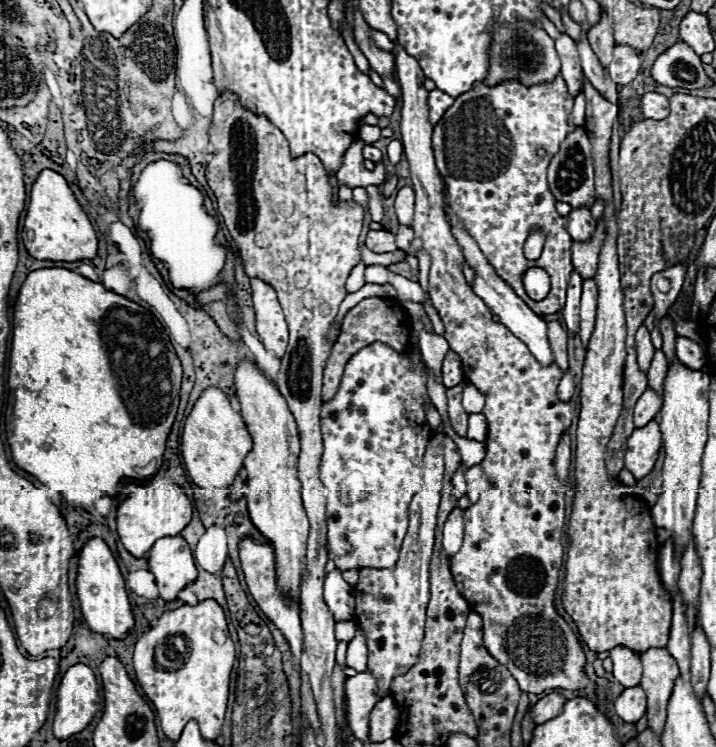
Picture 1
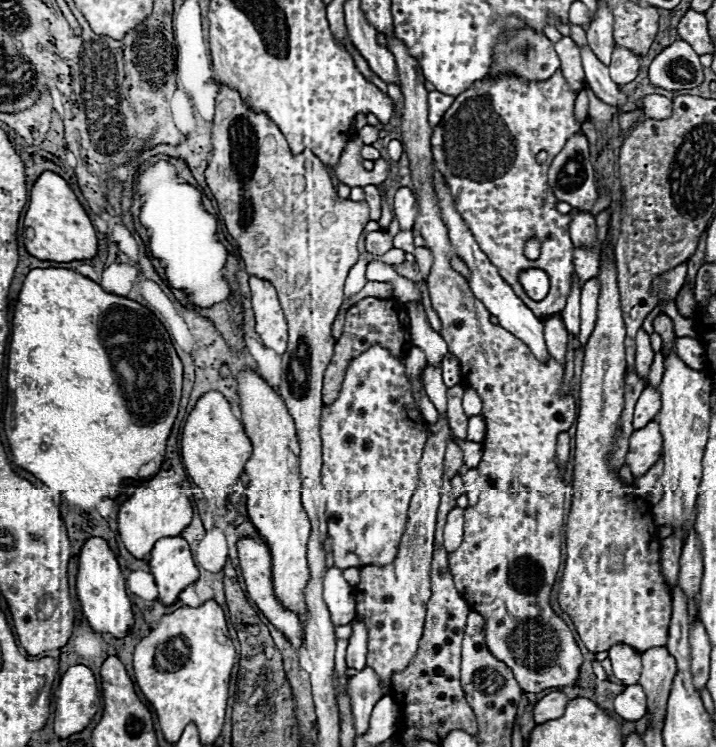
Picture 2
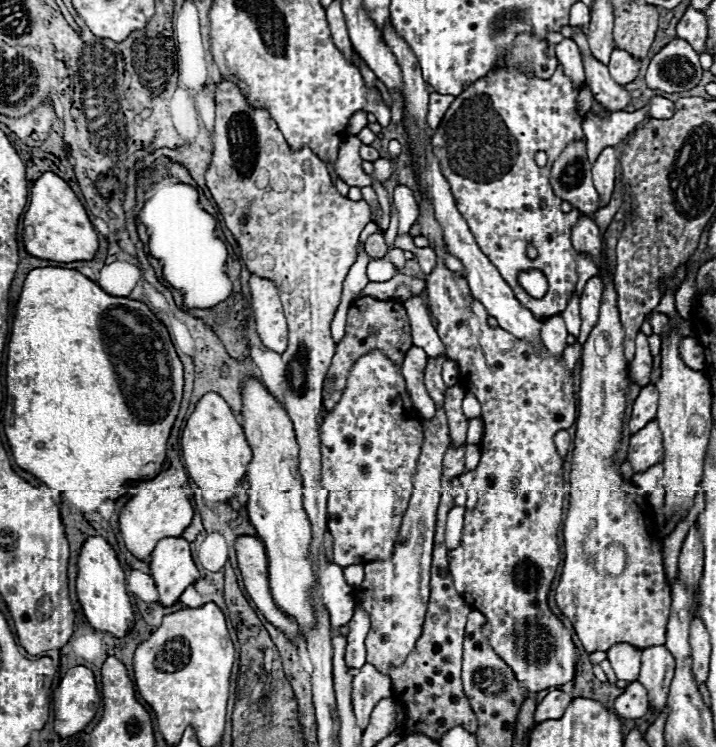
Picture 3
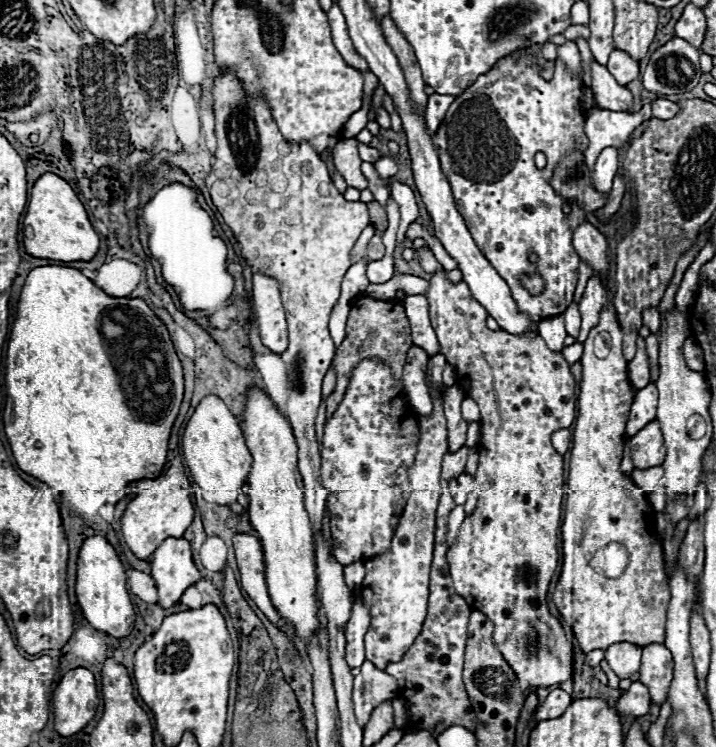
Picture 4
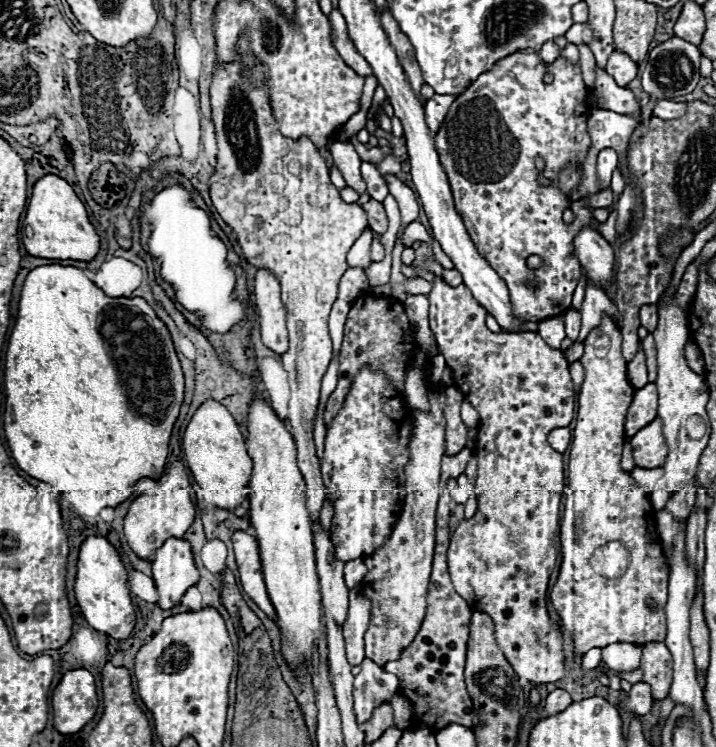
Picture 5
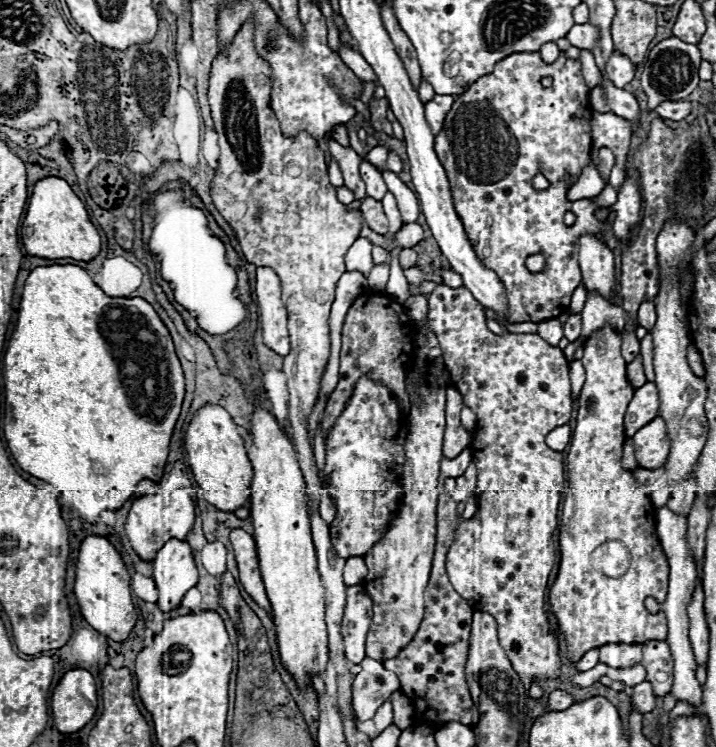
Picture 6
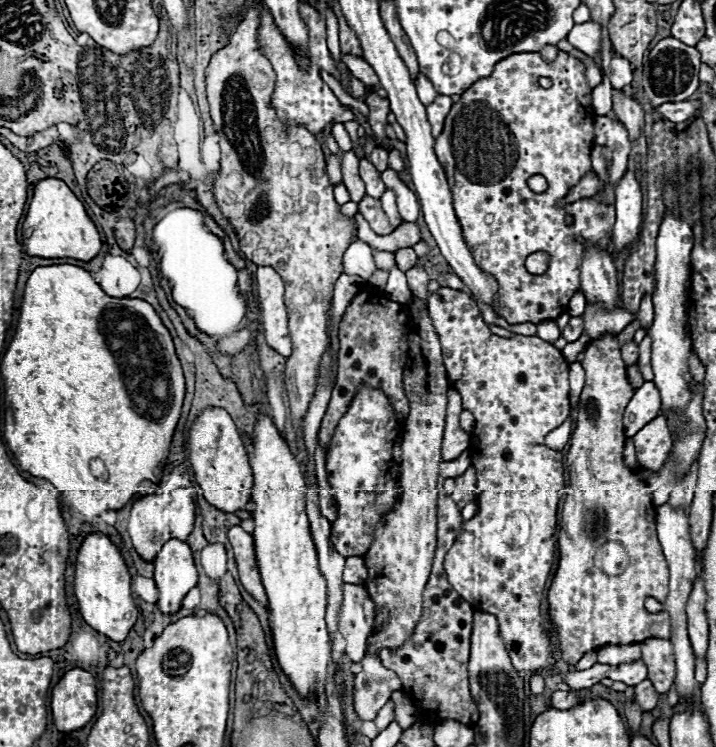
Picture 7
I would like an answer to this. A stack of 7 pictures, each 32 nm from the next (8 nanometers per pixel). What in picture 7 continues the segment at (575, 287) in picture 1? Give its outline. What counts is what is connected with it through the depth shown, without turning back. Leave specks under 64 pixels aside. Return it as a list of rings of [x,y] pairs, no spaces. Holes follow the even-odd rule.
[[[570,318],[570,322],[568,322],[568,326],[564,328],[562,336],[566,338],[566,342],[574,342],[574,340],[580,338],[582,330],[584,330],[584,322],[582,322],[582,318]]]

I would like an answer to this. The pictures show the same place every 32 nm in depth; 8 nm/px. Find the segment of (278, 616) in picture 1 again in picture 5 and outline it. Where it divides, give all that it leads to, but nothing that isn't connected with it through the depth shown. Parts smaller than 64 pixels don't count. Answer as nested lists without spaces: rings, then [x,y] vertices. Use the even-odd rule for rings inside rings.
[[[236,530],[232,534],[232,544],[236,552],[236,562],[240,570],[240,582],[246,594],[272,618],[276,620],[276,612],[270,604],[270,598],[266,594],[266,584],[262,578],[262,568],[260,568],[260,556],[258,556],[258,544],[256,538],[246,534],[244,530]]]

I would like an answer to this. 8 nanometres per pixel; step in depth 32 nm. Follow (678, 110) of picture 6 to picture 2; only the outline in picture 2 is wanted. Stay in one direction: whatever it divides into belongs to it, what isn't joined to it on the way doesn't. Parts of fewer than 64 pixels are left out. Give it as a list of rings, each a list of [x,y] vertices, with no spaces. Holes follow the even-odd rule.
[[[650,94],[644,100],[644,114],[646,114],[646,118],[654,118],[654,120],[670,118],[672,100],[668,100],[668,98],[660,96],[660,94]]]

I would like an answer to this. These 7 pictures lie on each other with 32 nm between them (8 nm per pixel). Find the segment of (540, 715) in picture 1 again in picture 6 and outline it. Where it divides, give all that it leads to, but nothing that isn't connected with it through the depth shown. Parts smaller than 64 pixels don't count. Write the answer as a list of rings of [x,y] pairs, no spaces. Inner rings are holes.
[[[554,690],[550,696],[548,696],[548,710],[566,710],[574,704],[574,696],[564,692],[564,690]]]

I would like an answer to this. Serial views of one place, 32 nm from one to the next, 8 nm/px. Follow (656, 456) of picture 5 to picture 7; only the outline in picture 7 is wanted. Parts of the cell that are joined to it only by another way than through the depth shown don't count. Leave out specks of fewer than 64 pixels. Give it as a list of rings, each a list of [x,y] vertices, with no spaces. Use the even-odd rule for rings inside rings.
[[[656,416],[652,422],[648,422],[632,440],[636,446],[636,458],[642,468],[656,472],[668,460],[672,440],[664,416]]]

